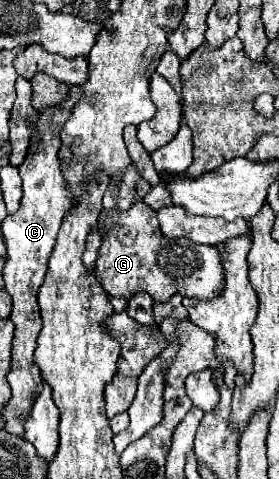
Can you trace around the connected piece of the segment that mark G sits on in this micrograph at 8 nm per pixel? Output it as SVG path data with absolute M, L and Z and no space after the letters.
M136 202L126 212L104 208L98 222L108 220L112 220L112 228L108 228L102 238L96 260L96 278L110 296L130 300L132 294L144 290L156 302L164 302L172 294L212 298L224 286L218 248L196 244L188 238L166 238L158 228L156 212L148 204Z

